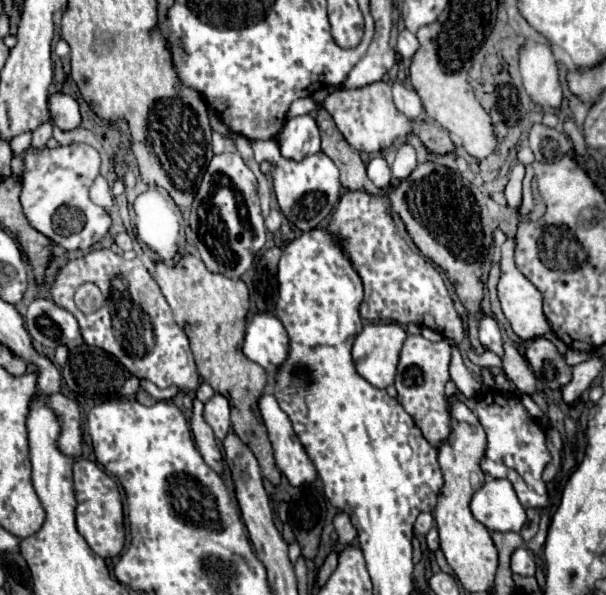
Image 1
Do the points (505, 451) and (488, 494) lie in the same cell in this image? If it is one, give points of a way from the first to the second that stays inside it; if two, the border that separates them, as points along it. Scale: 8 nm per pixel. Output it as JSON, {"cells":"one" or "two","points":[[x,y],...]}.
{"cells":"two","points":[[486,476],[510,480],[512,486],[514,487],[514,490],[516,491],[518,500],[526,509]]}

